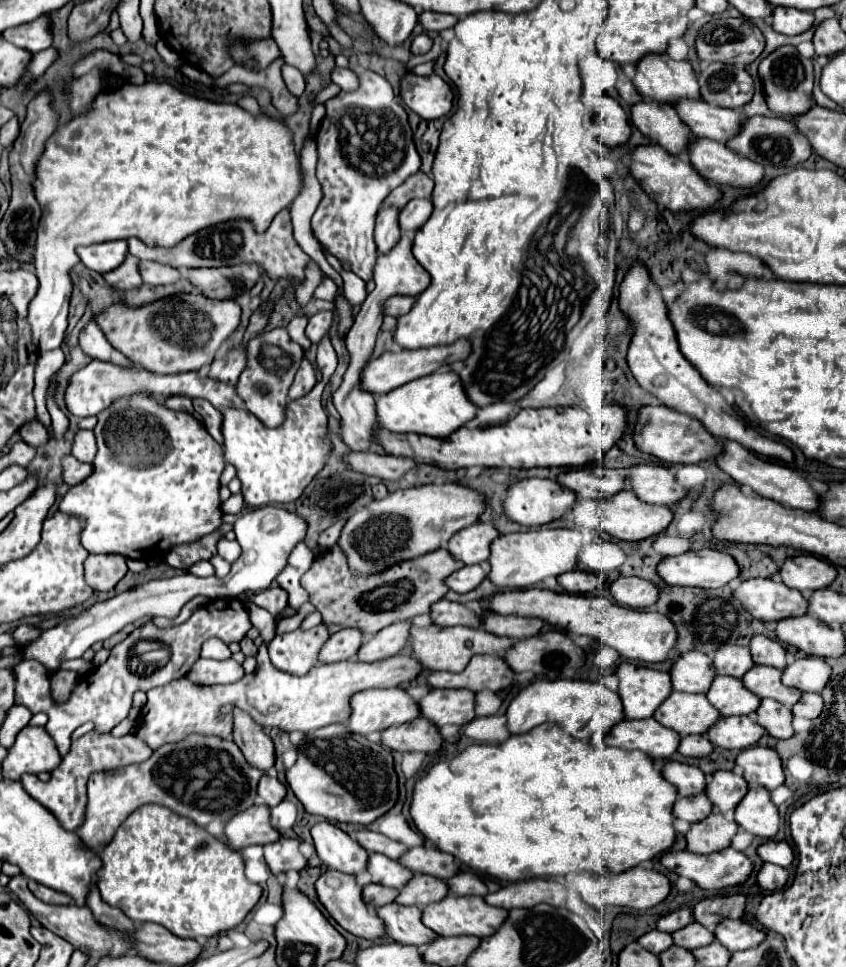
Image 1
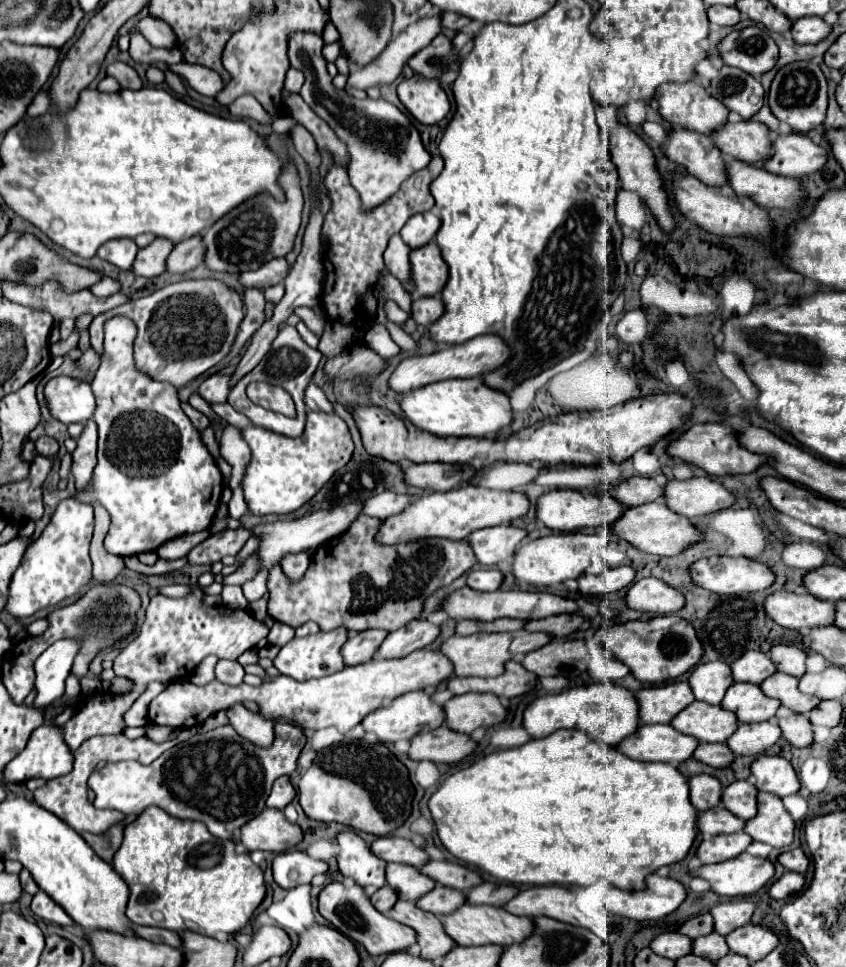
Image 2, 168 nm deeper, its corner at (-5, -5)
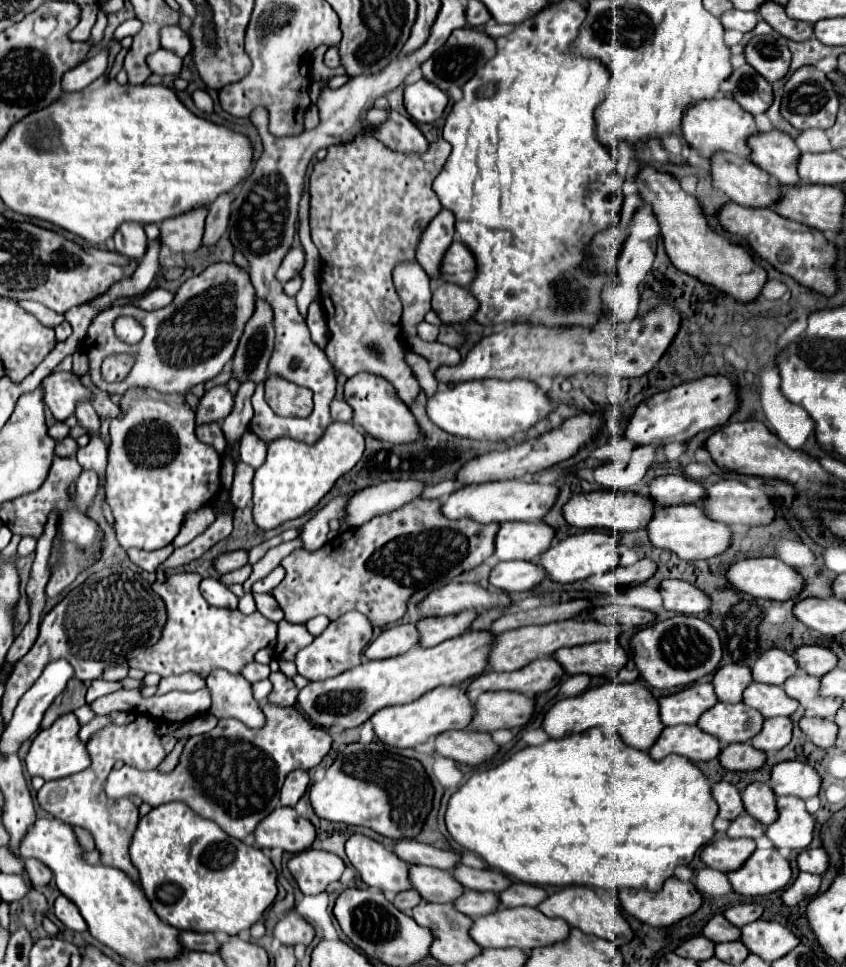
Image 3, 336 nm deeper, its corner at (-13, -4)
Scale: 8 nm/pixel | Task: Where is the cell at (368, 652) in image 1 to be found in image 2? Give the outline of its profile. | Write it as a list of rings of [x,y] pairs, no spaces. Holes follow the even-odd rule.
[[[414,619],[412,623],[388,633],[376,655],[380,659],[400,659],[410,655],[412,651],[424,649],[438,637],[438,625],[428,623],[426,619]]]

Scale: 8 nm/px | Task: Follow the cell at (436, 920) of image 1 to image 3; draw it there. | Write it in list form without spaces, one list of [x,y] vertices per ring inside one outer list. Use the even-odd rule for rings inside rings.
[[[500,908],[488,916],[474,918],[474,926],[470,930],[476,944],[482,948],[522,948],[522,950],[534,950],[540,946],[550,946],[556,942],[562,942],[570,934],[568,922],[562,918],[548,918],[536,908]]]

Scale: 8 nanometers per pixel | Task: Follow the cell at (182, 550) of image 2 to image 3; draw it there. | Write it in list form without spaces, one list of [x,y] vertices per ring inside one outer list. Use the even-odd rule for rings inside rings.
[[[202,506],[194,512],[190,512],[184,522],[182,522],[182,528],[180,528],[180,534],[174,538],[174,546],[186,546],[188,542],[192,542],[198,534],[202,534],[212,522],[214,522],[214,508],[212,506]]]

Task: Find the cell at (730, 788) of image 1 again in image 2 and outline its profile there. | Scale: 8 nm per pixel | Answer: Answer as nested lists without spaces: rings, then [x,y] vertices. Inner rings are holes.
[[[734,781],[722,789],[722,805],[736,817],[748,821],[756,815],[756,787],[750,781]]]

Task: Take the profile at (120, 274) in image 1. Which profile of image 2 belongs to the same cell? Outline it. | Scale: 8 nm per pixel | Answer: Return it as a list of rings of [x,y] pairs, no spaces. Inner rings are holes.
[[[154,239],[152,245],[144,247],[138,251],[132,271],[136,277],[158,277],[164,273],[164,259],[168,257],[168,251],[172,251],[172,243],[168,243],[166,239]]]

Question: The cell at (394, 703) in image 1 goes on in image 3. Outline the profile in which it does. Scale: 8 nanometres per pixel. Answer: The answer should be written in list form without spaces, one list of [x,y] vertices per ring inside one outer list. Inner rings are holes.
[[[440,686],[410,704],[382,708],[370,720],[374,724],[374,732],[380,742],[394,748],[414,748],[446,730],[468,728],[472,718],[474,718],[474,704],[468,698],[468,694],[458,686]]]

